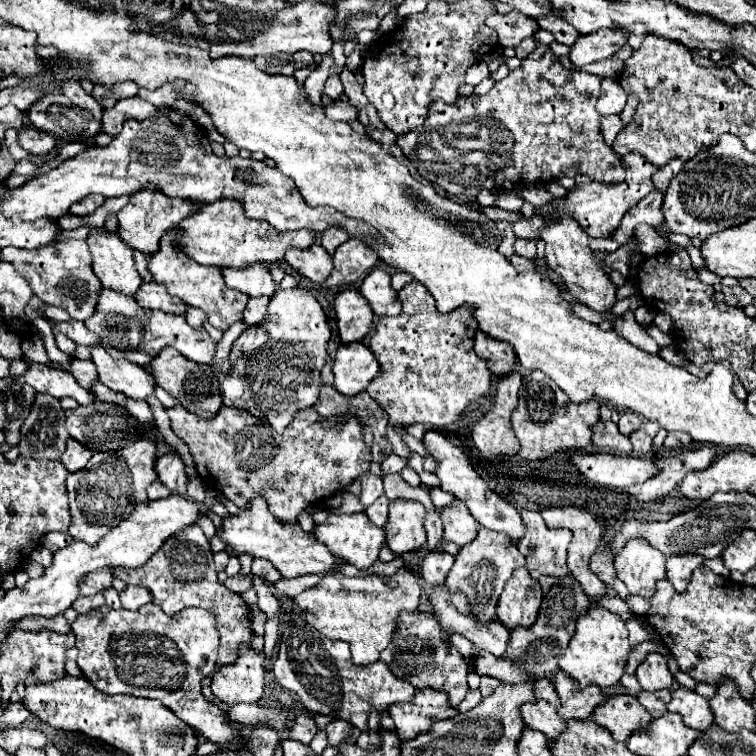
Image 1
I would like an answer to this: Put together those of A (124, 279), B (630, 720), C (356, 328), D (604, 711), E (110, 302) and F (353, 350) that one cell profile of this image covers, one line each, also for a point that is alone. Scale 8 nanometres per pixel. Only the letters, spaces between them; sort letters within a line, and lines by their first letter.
A
B D
C
E
F

